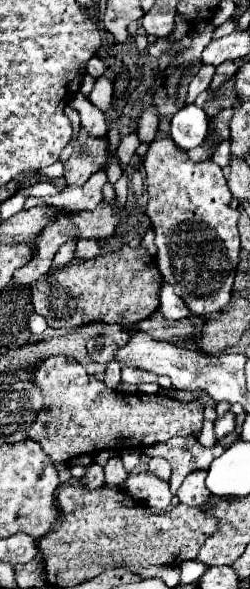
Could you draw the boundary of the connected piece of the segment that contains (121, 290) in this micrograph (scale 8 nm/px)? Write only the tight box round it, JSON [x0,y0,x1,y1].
[32,247,162,329]

